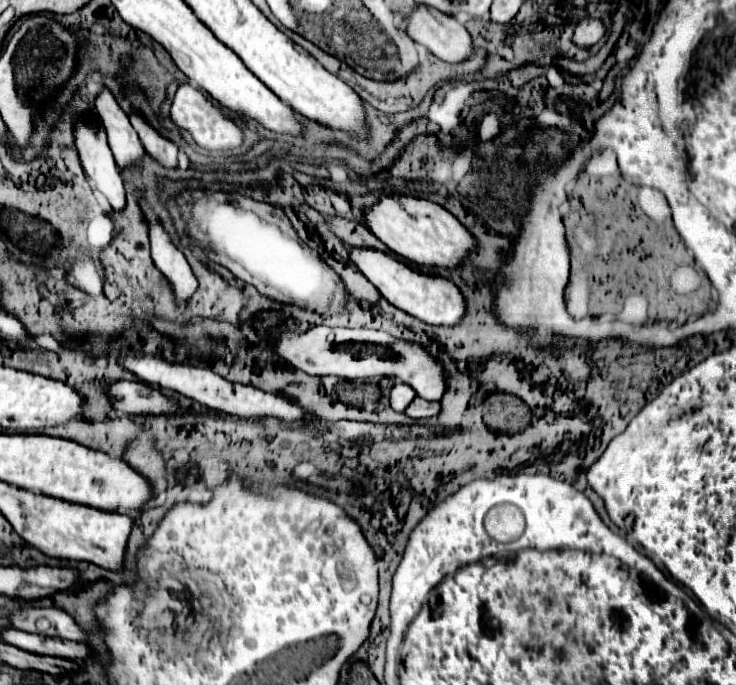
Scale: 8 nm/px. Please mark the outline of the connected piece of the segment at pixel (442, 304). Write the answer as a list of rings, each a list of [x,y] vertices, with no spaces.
[[[347,246],[351,262],[359,268],[359,272],[399,310],[427,322],[427,324],[439,324],[439,326],[455,326],[465,316],[465,300],[463,294],[455,284],[441,276],[425,276],[425,272],[419,272],[411,266],[407,266],[401,260],[395,260],[393,256],[379,252],[375,248],[355,248]]]

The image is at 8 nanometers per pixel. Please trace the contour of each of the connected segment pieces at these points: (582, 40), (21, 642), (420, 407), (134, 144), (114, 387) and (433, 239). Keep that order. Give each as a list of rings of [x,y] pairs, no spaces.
[[[587,18],[587,22],[579,22],[573,32],[573,42],[579,46],[591,46],[597,44],[605,34],[605,24],[595,18]]]
[[[15,628],[3,630],[1,640],[5,644],[17,646],[17,648],[33,652],[33,654],[55,656],[55,658],[65,658],[65,660],[81,660],[81,658],[85,658],[89,654],[89,648],[85,644],[81,644],[81,642],[29,634],[29,632],[21,632],[21,630],[15,630]]]
[[[415,398],[407,408],[405,408],[405,414],[411,416],[411,418],[431,418],[431,416],[437,416],[439,414],[439,402],[429,402],[429,400],[423,400],[423,398]]]
[[[101,86],[101,90],[95,96],[95,110],[99,118],[103,120],[103,126],[107,128],[109,148],[115,156],[115,162],[119,168],[127,168],[133,162],[139,162],[145,154],[143,144],[139,142],[139,136],[135,134],[135,128],[131,126],[127,114],[117,104],[115,96],[107,86]]]
[[[119,380],[107,386],[107,398],[117,414],[125,416],[165,416],[165,418],[187,418],[201,416],[195,410],[183,410],[175,400],[161,394],[145,382]]]
[[[405,194],[379,196],[375,204],[363,210],[363,222],[389,250],[427,268],[445,266],[451,270],[459,266],[461,260],[467,258],[475,246],[471,234],[443,206],[423,198],[411,198]]]

